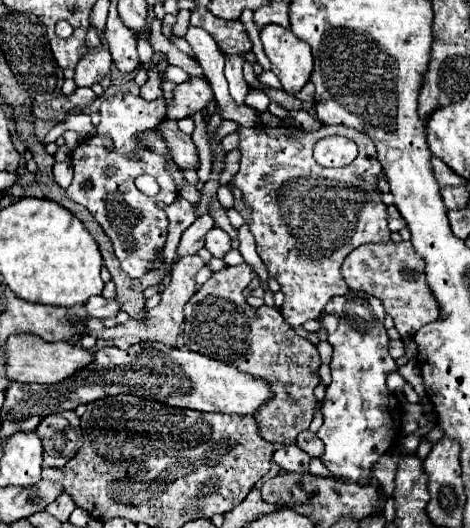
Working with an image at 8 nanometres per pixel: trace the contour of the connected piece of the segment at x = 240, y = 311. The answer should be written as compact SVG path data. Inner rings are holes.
M246 262L214 272L208 282L188 300L188 306L184 306L186 320L182 334L192 352L232 364L256 378L266 378L276 396L272 402L266 402L260 408L260 414L254 416L260 422L260 436L274 444L292 444L314 418L314 388L320 382L318 368L322 362L316 346L306 338L300 338L284 322L276 308L252 308L246 304L242 290L254 276L254 268Z

